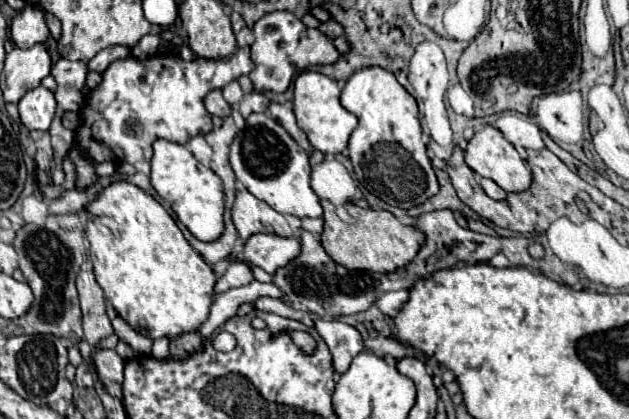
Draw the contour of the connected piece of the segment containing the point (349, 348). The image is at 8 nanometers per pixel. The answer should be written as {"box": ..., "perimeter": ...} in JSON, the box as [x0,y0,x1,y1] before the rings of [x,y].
{"box":[315,318,363,374],"perimeter":[[[317,318],[315,330],[329,346],[329,350],[333,354],[335,370],[339,374],[347,372],[347,368],[351,366],[351,360],[363,350],[363,340],[361,340],[357,328],[351,328],[349,324],[339,322],[339,320],[327,322],[323,318]]]}

